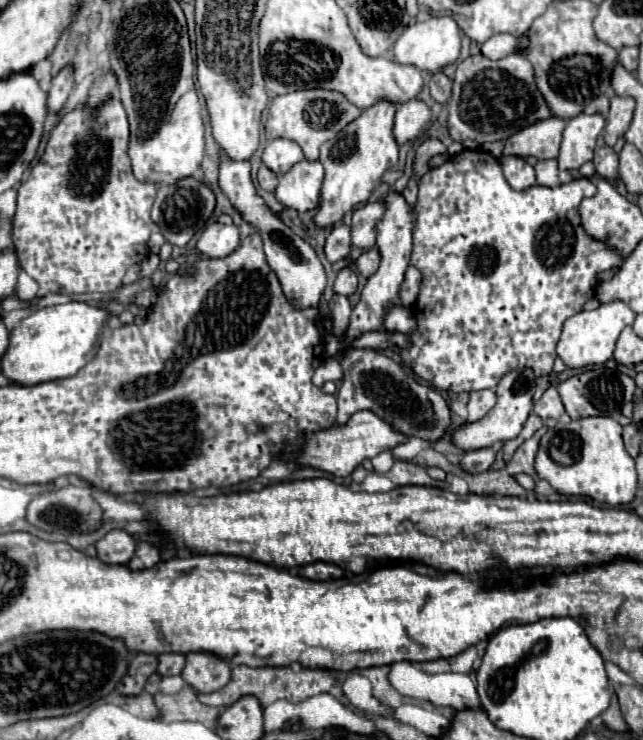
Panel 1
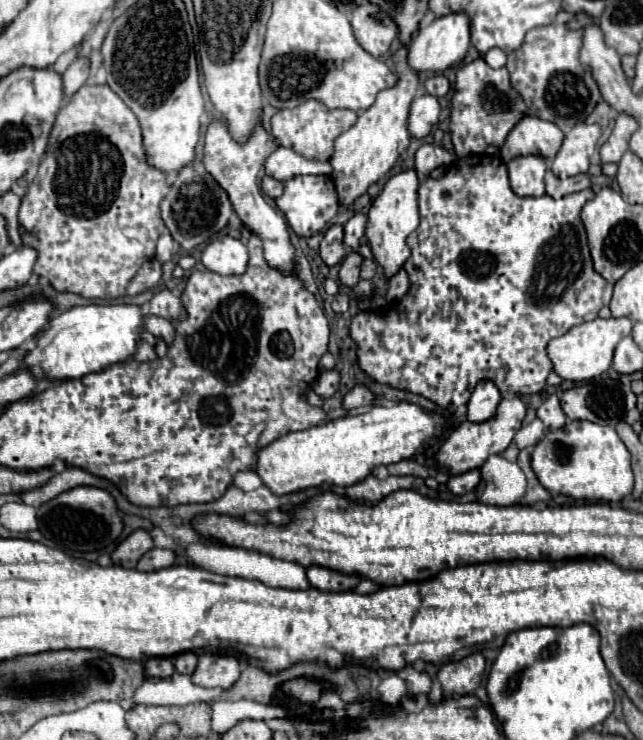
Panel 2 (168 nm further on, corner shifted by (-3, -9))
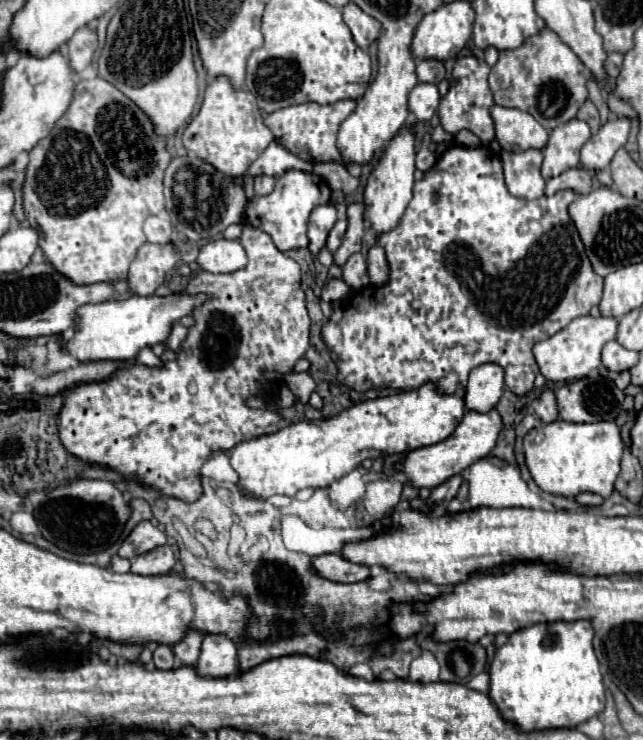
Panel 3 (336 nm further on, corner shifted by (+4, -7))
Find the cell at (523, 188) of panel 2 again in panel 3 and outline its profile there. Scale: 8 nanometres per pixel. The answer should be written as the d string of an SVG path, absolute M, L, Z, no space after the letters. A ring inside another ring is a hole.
M526 149L522 153L504 151L502 163L504 163L506 187L514 197L538 199L544 195L546 181L540 175L540 165L542 165L540 149Z

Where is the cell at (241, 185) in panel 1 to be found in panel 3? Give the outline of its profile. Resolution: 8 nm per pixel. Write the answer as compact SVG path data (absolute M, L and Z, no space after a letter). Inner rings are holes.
M224 75L214 77L208 83L198 115L182 133L182 143L188 151L214 165L218 171L236 177L238 183L242 183L240 175L272 141L272 131L262 121L256 97L252 97L252 93L248 93L246 89L236 89Z

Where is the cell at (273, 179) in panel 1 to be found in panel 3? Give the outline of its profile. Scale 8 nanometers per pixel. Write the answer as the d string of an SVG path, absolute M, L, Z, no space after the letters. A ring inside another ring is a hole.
M258 175L258 177L254 179L254 191L256 191L256 195L260 197L260 195L268 195L268 193L272 193L274 183L276 183L276 179L274 179L274 177Z

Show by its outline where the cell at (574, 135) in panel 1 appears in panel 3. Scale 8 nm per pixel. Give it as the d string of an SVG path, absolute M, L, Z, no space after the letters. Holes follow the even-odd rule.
M572 119L556 127L542 149L544 155L542 177L544 179L558 177L566 169L578 167L580 147L588 141L588 137L590 137L590 127L580 119Z

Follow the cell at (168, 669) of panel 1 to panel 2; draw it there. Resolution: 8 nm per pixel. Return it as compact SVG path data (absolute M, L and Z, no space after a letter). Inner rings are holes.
M183 653L183 655L177 655L173 659L173 665L175 665L175 671L181 673L181 675L191 675L197 667L197 655L195 653Z

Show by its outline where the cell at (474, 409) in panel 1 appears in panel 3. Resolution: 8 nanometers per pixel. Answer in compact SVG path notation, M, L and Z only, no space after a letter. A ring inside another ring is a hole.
M496 363L478 365L466 385L466 409L486 413L496 407L504 393L504 369Z

